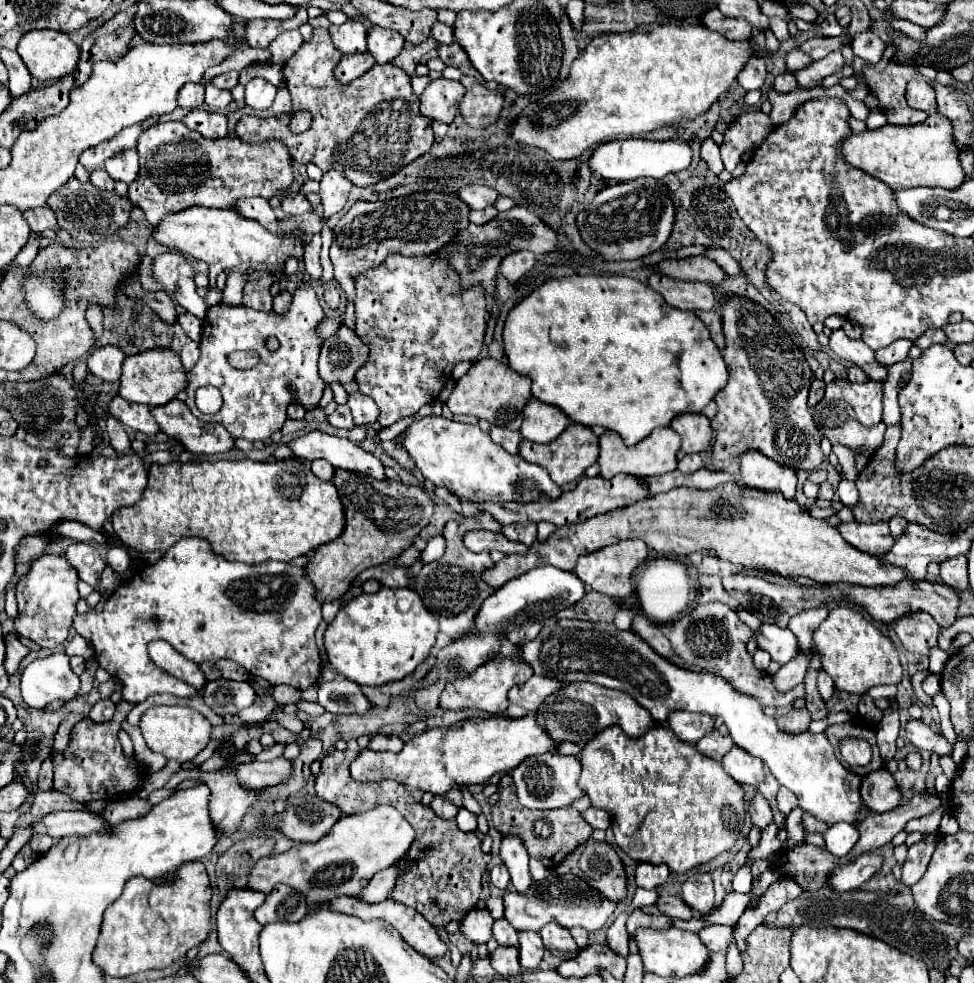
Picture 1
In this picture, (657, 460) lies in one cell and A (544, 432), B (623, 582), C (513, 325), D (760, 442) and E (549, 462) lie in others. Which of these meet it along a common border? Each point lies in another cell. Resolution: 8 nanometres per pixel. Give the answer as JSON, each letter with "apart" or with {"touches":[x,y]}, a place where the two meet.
{"A":"apart","B":"apart","C":{"touches":[636,442]},"D":"apart","E":{"touches":[598,450]}}

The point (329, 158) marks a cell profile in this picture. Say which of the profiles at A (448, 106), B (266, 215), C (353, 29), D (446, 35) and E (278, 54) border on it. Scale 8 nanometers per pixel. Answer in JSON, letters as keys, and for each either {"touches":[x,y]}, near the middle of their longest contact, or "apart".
{"A":{"touches":[420,112]},"B":"apart","C":{"touches":[336,48]},"D":"apart","E":{"touches":[293,53]}}

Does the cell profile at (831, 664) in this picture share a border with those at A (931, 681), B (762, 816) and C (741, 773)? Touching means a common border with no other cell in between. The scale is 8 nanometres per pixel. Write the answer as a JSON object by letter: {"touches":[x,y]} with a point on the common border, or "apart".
{"A":"apart","B":"apart","C":"apart"}

